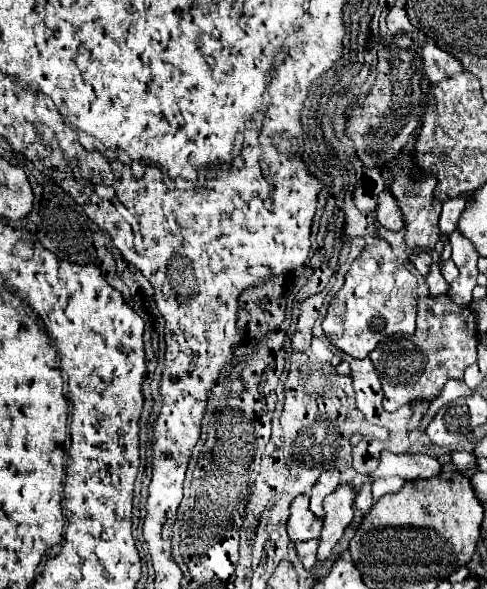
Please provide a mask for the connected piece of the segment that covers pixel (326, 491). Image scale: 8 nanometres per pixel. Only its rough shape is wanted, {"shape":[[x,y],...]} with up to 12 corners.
{"shape":[[338,469],[324,471],[310,493],[310,509],[324,515],[322,501],[340,485]]}

